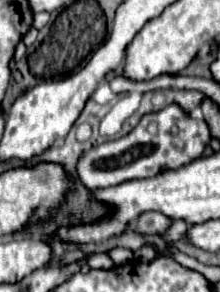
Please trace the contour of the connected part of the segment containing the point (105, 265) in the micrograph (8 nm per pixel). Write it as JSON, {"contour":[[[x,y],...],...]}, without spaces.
{"contour":[[[107,253],[95,254],[87,260],[91,269],[111,269],[114,267],[113,261]]]}

